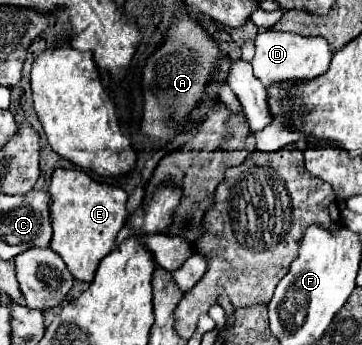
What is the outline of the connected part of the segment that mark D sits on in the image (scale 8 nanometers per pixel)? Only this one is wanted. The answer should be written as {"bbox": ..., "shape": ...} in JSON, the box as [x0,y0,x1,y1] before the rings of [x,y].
{"bbox":[252,29,332,87],"shape":[[[260,29],[256,35],[256,55],[252,61],[256,77],[268,87],[270,83],[286,81],[286,79],[312,79],[320,73],[328,71],[332,49],[324,37],[304,37],[290,31],[276,31],[276,29]]]}

